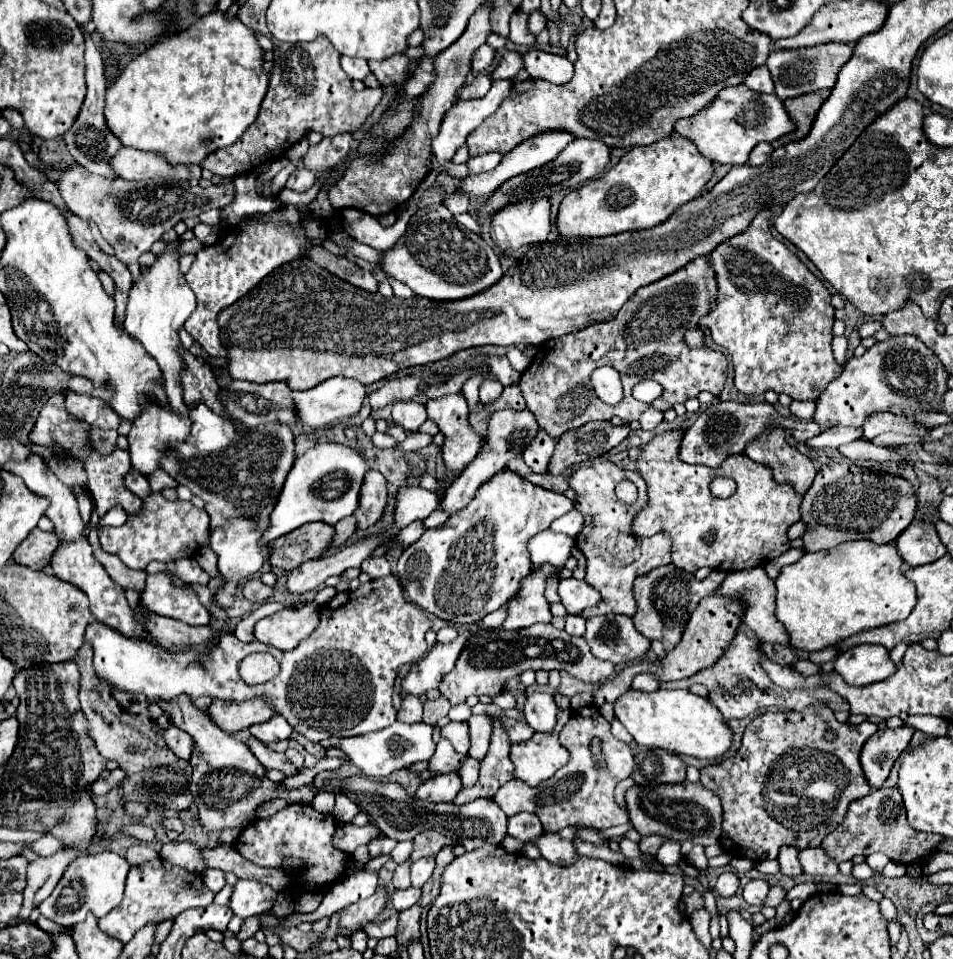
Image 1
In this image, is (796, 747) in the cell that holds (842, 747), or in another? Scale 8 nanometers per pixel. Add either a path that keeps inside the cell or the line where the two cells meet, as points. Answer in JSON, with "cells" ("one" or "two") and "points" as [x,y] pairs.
{"cells":"one","points":[[818,744]]}

